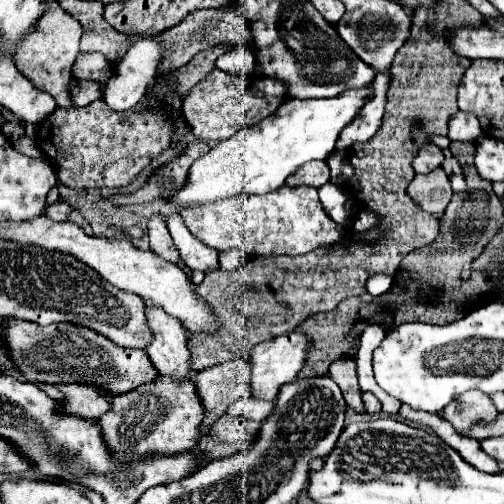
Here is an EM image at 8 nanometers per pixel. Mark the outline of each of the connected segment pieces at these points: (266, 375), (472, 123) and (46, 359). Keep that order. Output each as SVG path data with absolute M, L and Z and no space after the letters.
M288 331L280 337L274 337L266 343L256 345L250 351L250 365L252 365L252 377L250 377L250 385L252 385L252 397L262 397L266 401L274 401L278 395L280 385L294 381L296 373L300 371L304 359L306 359L306 347L308 347L308 339L304 337L304 333L298 331Z
M458 111L450 119L450 133L448 133L448 137L452 141L462 141L462 143L470 143L472 141L474 143L480 135L482 135L482 129L480 129L480 123L478 123L474 113Z
M12 319L8 329L4 329L2 339L10 349L14 363L28 381L92 383L120 395L138 389L148 381L156 381L158 375L146 351L114 345L110 339L72 323L56 323L44 327L38 323Z

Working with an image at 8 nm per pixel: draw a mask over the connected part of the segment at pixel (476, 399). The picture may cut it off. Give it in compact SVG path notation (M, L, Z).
M468 391L454 399L452 405L444 407L442 417L448 419L458 433L464 433L464 429L470 429L472 425L494 421L498 417L498 411L492 399L488 399L484 393Z

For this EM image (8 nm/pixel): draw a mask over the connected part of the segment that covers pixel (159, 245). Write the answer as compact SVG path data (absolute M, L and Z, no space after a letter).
M152 217L148 221L148 235L150 235L150 249L156 255L160 255L162 259L166 259L170 263L176 263L180 269L186 267L180 253L178 253L178 249L176 249L176 245L172 243L166 221L162 217Z

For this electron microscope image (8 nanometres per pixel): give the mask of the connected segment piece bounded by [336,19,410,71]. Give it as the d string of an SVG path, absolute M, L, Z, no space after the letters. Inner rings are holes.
M340 19L336 25L338 35L348 47L372 69L388 71L400 45L408 41L410 29L356 29L348 19Z

